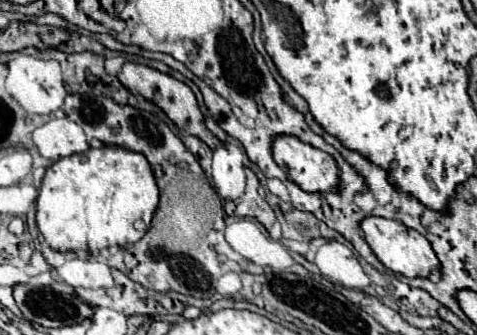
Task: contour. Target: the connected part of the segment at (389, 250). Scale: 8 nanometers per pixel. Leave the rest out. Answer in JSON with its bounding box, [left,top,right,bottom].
[362,217,440,277]

